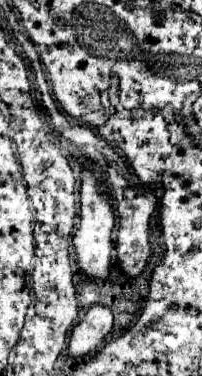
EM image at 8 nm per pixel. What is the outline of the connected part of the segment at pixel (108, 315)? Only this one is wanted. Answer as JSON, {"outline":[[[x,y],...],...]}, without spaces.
{"outline":[[[93,304],[85,316],[75,324],[69,342],[69,354],[73,358],[85,356],[95,350],[113,328],[113,312],[109,306]]]}

